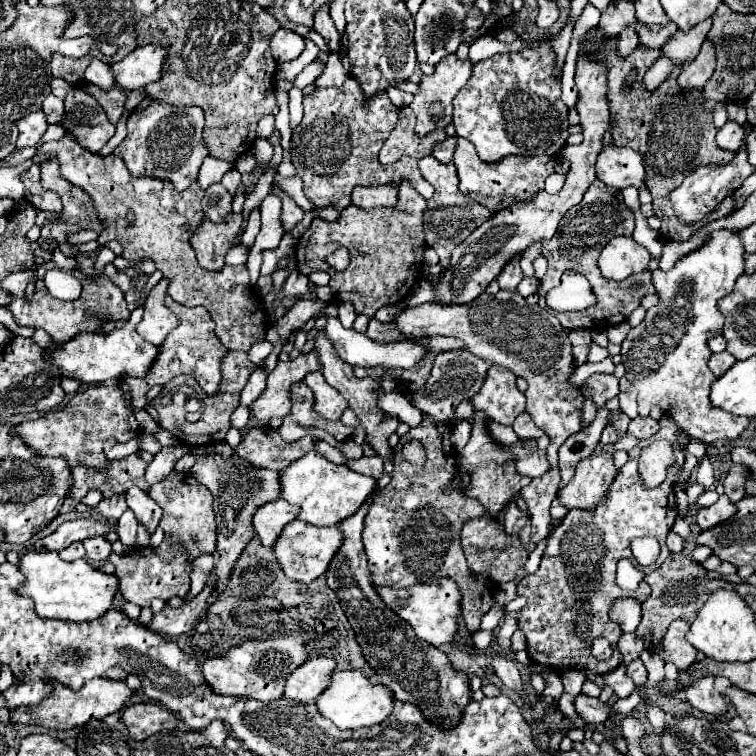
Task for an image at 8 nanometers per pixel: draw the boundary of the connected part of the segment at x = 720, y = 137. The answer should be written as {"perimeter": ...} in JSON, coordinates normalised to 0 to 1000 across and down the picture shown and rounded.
{"perimeter":[[[962,161],[956,169],[951,169],[948,175],[948,193],[954,193],[956,198],[970,198],[975,201],[983,193],[985,185],[985,169],[978,167],[975,161]]]}

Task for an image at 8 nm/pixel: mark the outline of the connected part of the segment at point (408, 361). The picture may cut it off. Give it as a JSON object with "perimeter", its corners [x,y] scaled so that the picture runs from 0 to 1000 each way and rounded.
{"perimeter":[[[435,421],[433,431],[430,431],[433,447],[438,450],[446,471],[464,481],[464,484],[480,484],[480,487],[493,487],[493,484],[507,484],[507,487],[546,487],[552,484],[557,476],[562,476],[567,471],[567,460],[560,458],[552,450],[525,450],[525,452],[501,452],[501,450],[491,450],[485,442],[470,439],[467,434],[459,437],[451,431],[451,426],[446,421]]]}

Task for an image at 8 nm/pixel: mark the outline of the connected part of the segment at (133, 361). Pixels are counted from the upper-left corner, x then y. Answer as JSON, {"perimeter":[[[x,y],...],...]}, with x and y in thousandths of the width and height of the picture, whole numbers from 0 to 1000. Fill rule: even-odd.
{"perimeter":[[[179,407],[173,413],[173,423],[165,434],[152,434],[144,442],[102,442],[102,447],[94,447],[91,452],[78,452],[70,460],[60,460],[57,463],[57,474],[62,479],[70,479],[78,492],[89,500],[99,500],[104,505],[112,508],[128,508],[128,505],[139,505],[147,500],[157,500],[163,495],[173,495],[173,497],[192,497],[192,492],[197,489],[197,484],[202,481],[210,460],[192,452],[181,439],[179,439],[179,429],[187,423],[189,418],[189,407]]]}

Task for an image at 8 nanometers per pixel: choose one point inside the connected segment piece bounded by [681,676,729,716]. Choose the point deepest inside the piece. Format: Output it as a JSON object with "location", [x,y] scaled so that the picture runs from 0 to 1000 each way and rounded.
{"location":[926,919]}

